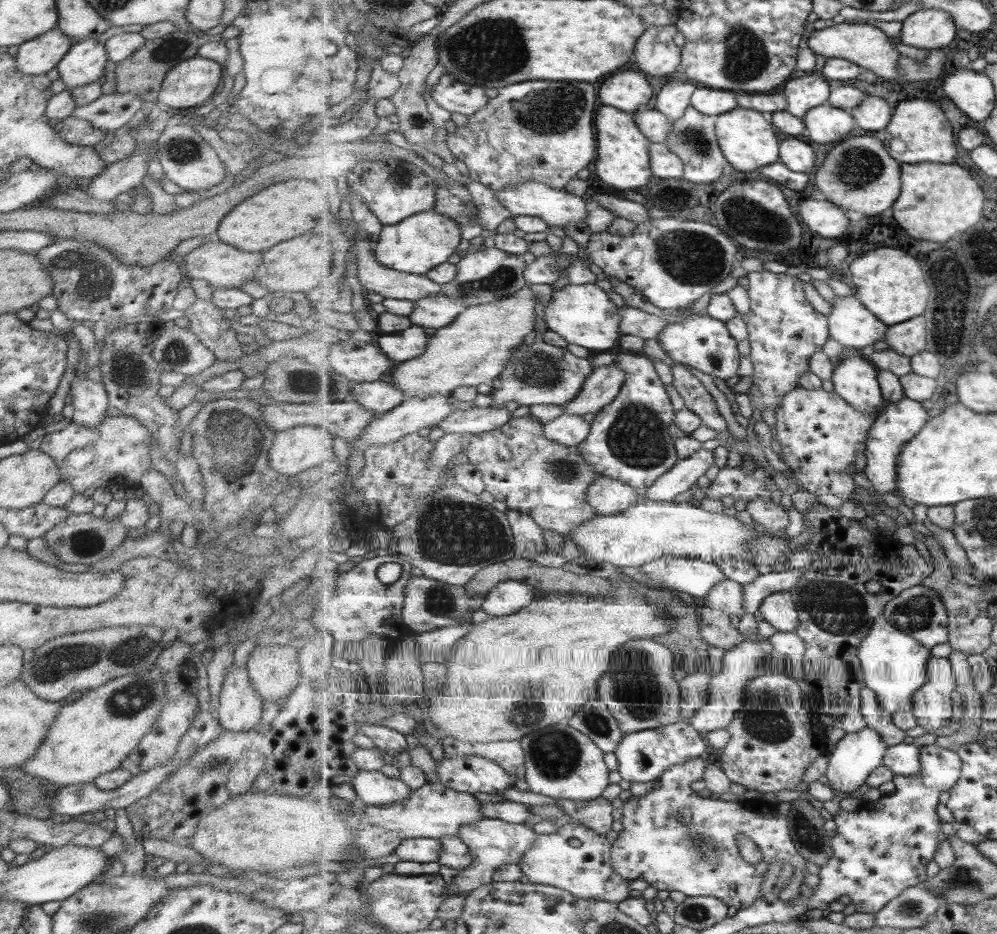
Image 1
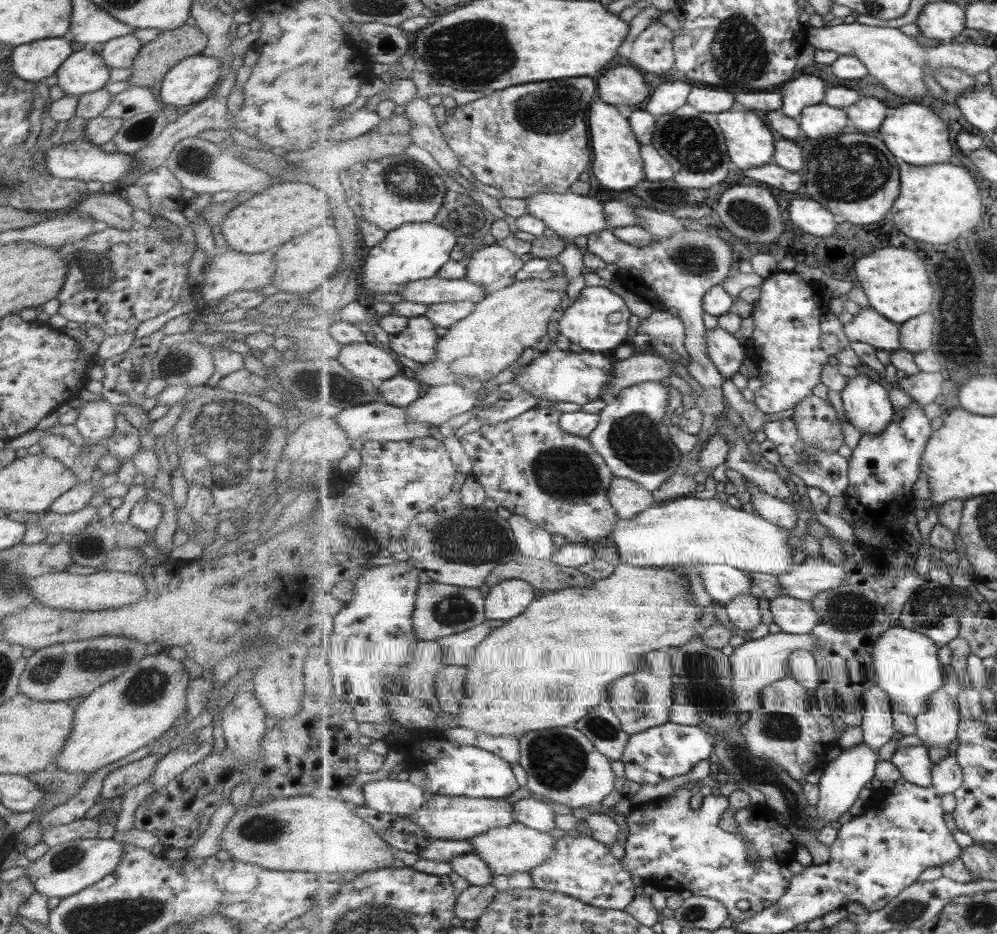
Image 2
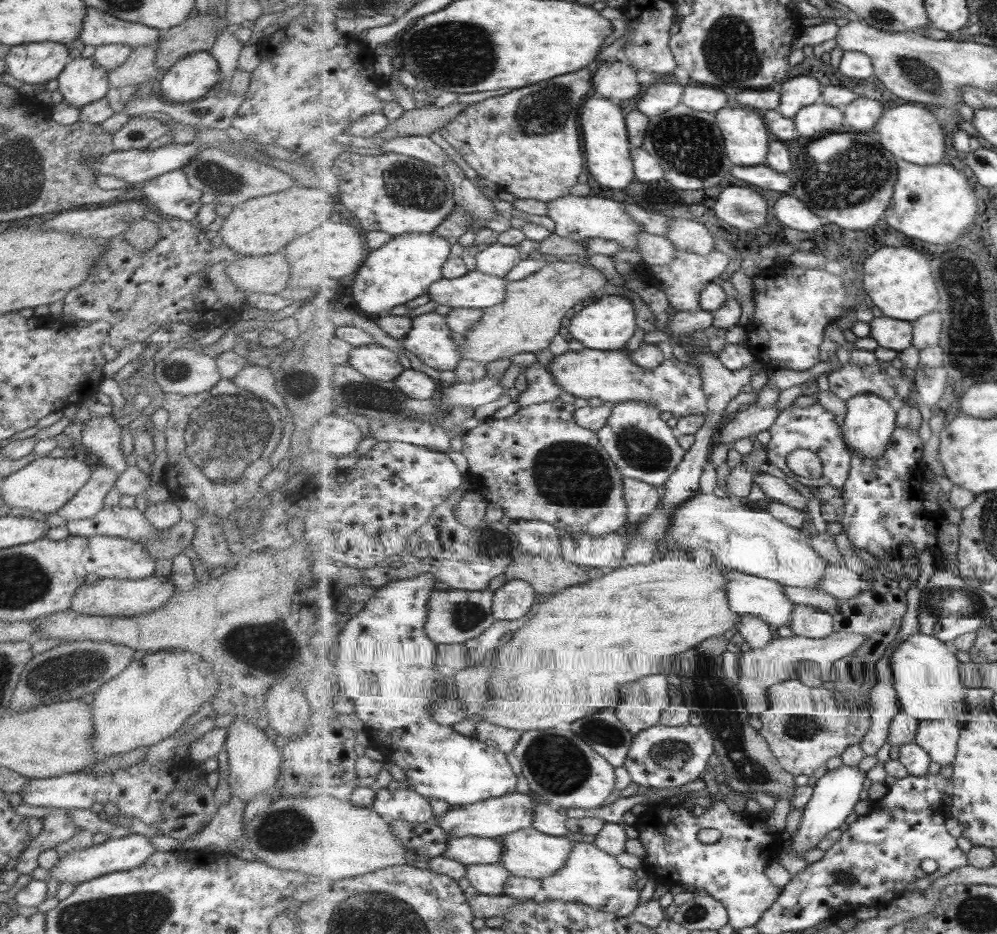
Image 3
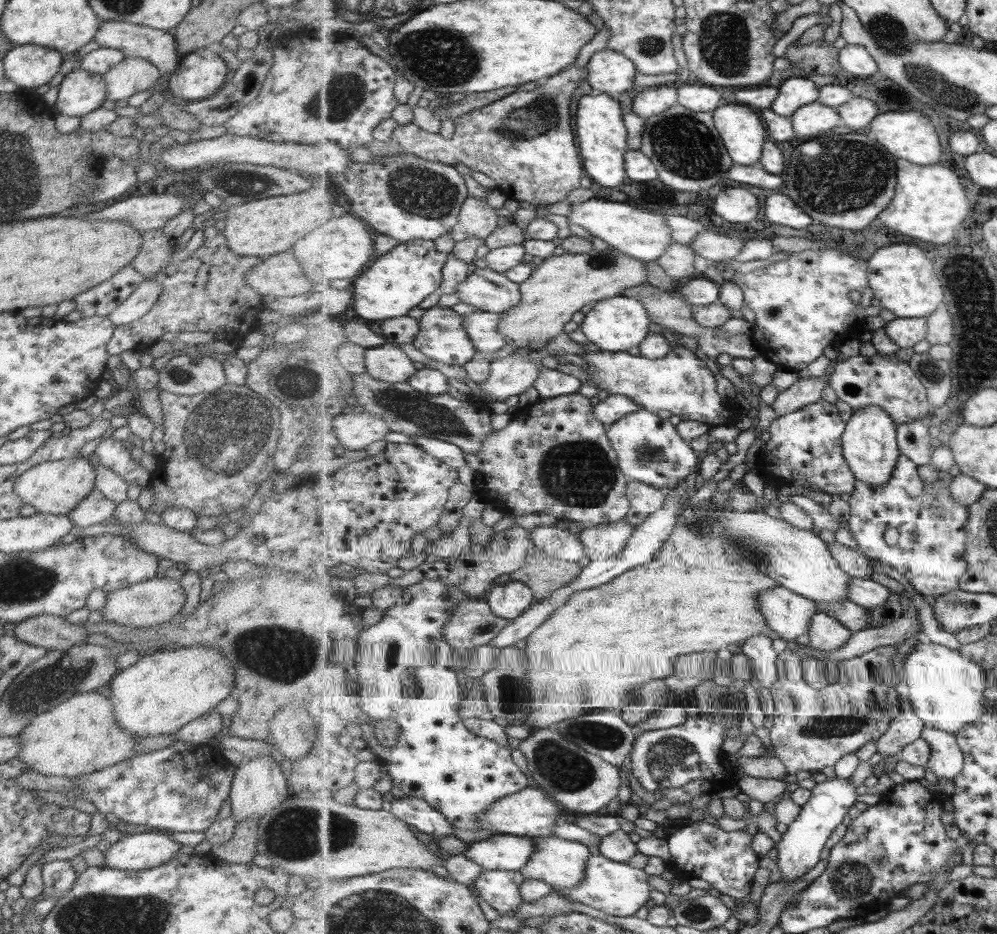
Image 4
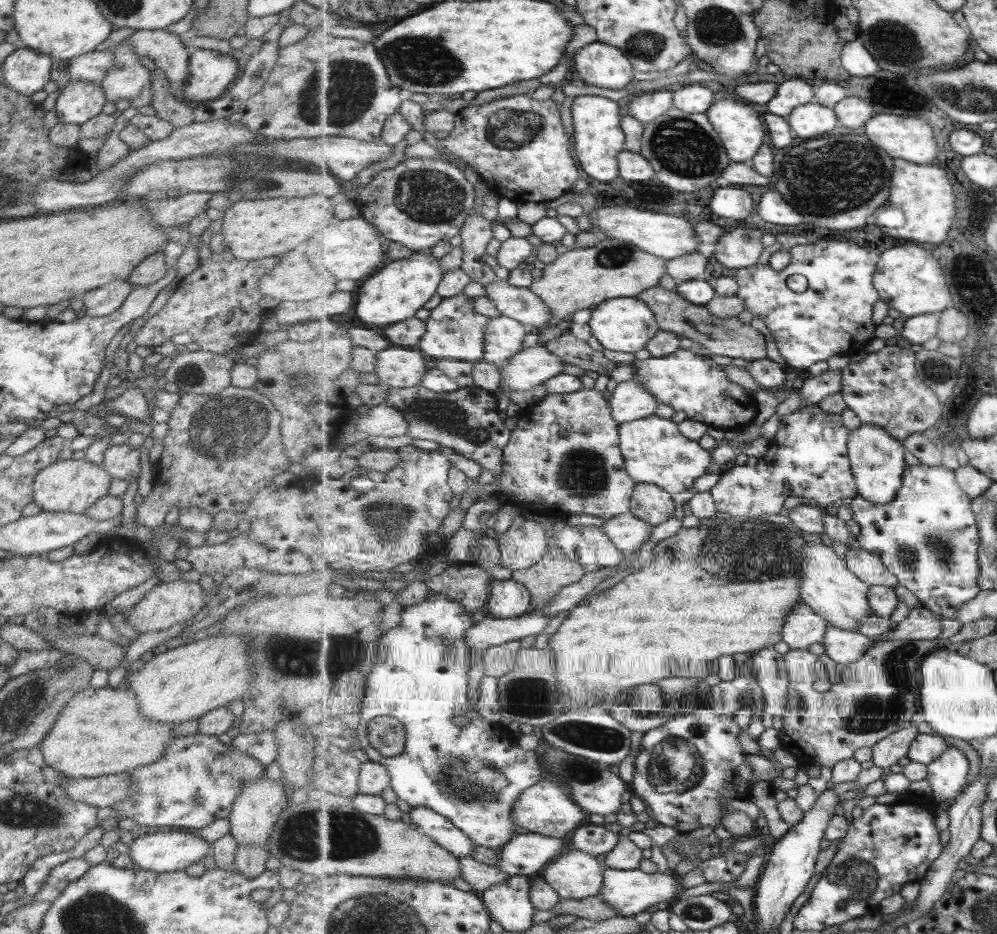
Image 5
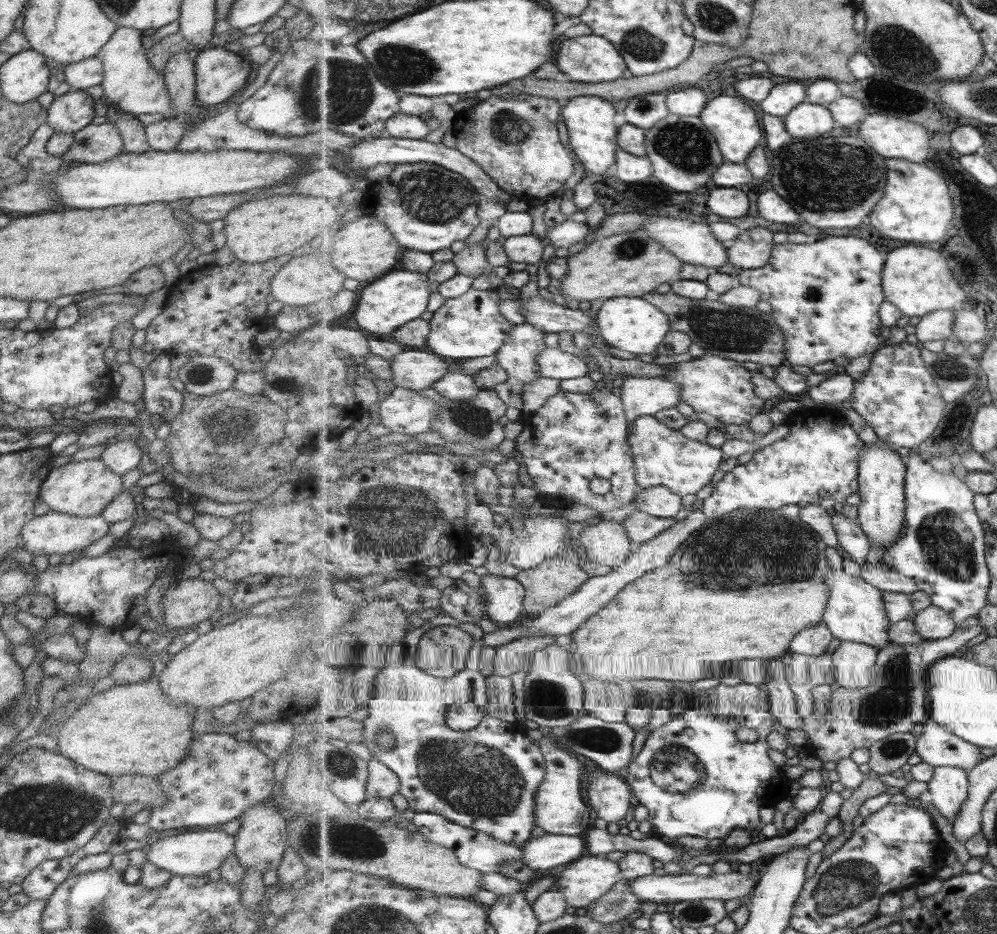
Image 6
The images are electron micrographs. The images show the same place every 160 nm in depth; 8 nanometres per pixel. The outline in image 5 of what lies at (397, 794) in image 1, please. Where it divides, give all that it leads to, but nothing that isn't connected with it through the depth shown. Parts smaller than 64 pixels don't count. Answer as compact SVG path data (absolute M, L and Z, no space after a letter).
M424 806L412 807L408 814L413 826L430 836L456 857L472 858L472 850L477 844L469 838L468 834L459 830L455 824L452 824L442 814Z

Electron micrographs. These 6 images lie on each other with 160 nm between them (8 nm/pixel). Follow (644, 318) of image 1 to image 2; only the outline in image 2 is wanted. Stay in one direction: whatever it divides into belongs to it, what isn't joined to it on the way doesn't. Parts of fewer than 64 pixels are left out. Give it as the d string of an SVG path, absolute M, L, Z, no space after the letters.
M653 311L646 319L640 320L637 331L666 343L683 360L688 359L685 346L686 325L679 314L673 316L667 311Z

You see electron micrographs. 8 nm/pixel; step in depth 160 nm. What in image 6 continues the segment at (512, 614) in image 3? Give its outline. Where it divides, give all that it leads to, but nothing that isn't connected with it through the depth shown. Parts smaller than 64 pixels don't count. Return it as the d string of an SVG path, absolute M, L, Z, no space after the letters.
M483 573L481 584L487 617L494 624L511 624L521 616L526 589L519 580Z

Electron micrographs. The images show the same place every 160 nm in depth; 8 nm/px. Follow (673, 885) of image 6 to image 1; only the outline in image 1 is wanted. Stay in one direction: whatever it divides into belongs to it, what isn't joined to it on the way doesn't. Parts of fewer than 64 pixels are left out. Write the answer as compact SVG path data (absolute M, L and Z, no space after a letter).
M567 823L551 834L540 834L536 843L522 856L520 867L526 881L567 889L580 899L620 903L633 896L627 879L615 872L612 864L612 837L600 835L587 826Z

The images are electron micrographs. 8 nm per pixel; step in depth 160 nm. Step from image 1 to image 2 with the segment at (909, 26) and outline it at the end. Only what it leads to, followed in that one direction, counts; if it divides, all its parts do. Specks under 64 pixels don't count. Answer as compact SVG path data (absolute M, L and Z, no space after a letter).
M935 1L927 3L916 18L918 30L925 38L940 42L961 40L966 26L966 9L956 3Z

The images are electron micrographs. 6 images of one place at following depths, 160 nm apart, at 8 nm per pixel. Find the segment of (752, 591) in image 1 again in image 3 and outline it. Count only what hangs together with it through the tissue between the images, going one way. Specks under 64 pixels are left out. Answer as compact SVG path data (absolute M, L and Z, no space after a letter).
M829 565L823 582L819 584L819 590L835 597L839 600L851 600L857 594L863 594L865 590L873 587L867 581L861 580L861 576L857 572L851 572L844 565L833 566Z

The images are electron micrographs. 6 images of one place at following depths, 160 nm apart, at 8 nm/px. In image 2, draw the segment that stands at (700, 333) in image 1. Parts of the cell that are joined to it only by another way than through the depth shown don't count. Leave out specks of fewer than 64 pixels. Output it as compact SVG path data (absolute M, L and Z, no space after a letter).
M716 326L706 332L707 355L725 378L740 372L743 361L751 352L749 344L741 343L727 329Z

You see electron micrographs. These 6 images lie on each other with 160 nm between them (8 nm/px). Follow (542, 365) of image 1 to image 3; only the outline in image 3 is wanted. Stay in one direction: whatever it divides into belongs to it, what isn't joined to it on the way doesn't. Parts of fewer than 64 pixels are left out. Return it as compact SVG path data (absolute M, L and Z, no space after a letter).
M584 348L581 352L571 352L567 351L557 357L555 357L552 362L550 362L546 369L554 376L555 382L561 387L562 392L568 392L573 395L576 399L583 398L587 400L588 398L600 398L604 403L622 403L627 402L628 400L638 400L643 401L656 407L659 407L663 412L671 412L676 418L686 417L689 415L705 415L708 413L708 404L707 404L707 395L703 390L703 379L701 376L700 368L697 365L692 365L689 363L673 360L665 360L661 366L657 368L641 368L634 363L634 360L631 360L630 354L624 351L599 351L593 349Z

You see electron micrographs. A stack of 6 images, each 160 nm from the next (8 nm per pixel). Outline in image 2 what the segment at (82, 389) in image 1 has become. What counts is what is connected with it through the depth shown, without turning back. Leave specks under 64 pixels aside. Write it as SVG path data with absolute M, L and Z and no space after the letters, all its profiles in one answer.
M85 401L73 420L83 439L100 441L114 431L115 408L107 401Z

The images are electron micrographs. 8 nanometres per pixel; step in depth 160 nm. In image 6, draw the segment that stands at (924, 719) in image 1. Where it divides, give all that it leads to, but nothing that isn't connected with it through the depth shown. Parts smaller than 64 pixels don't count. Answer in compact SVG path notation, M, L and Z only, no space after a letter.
M936 767L933 778L928 782L932 803L945 818L955 824L962 804L970 793L970 776L961 767Z

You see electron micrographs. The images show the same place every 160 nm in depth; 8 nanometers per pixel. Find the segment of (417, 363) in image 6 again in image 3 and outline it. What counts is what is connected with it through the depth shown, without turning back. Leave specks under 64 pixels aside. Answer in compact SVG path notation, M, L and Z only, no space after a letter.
M375 342L367 346L354 347L348 364L367 378L395 381L405 370L397 355Z

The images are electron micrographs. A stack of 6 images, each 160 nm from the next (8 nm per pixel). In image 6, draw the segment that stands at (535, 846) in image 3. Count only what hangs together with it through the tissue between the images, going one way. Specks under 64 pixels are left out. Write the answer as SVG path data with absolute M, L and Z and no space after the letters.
M582 856L560 874L555 889L560 890L568 904L587 908L605 896L621 880L619 863L606 856Z

